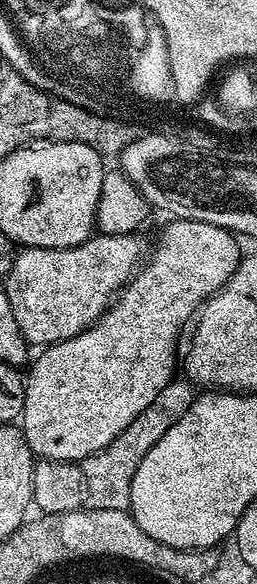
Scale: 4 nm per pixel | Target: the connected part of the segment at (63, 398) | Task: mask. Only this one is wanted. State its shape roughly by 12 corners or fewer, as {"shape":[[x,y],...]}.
{"shape":[[175,218],[88,330],[38,351],[21,429],[82,463],[177,374],[231,279],[224,226]]}

